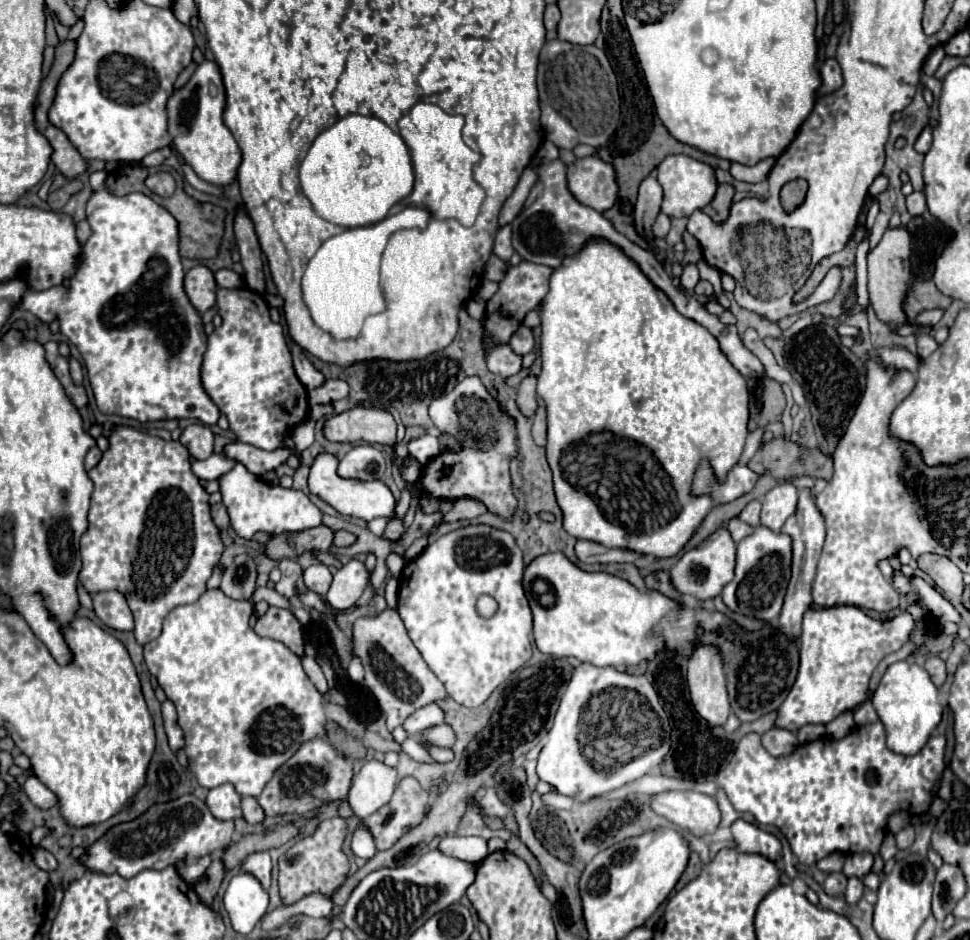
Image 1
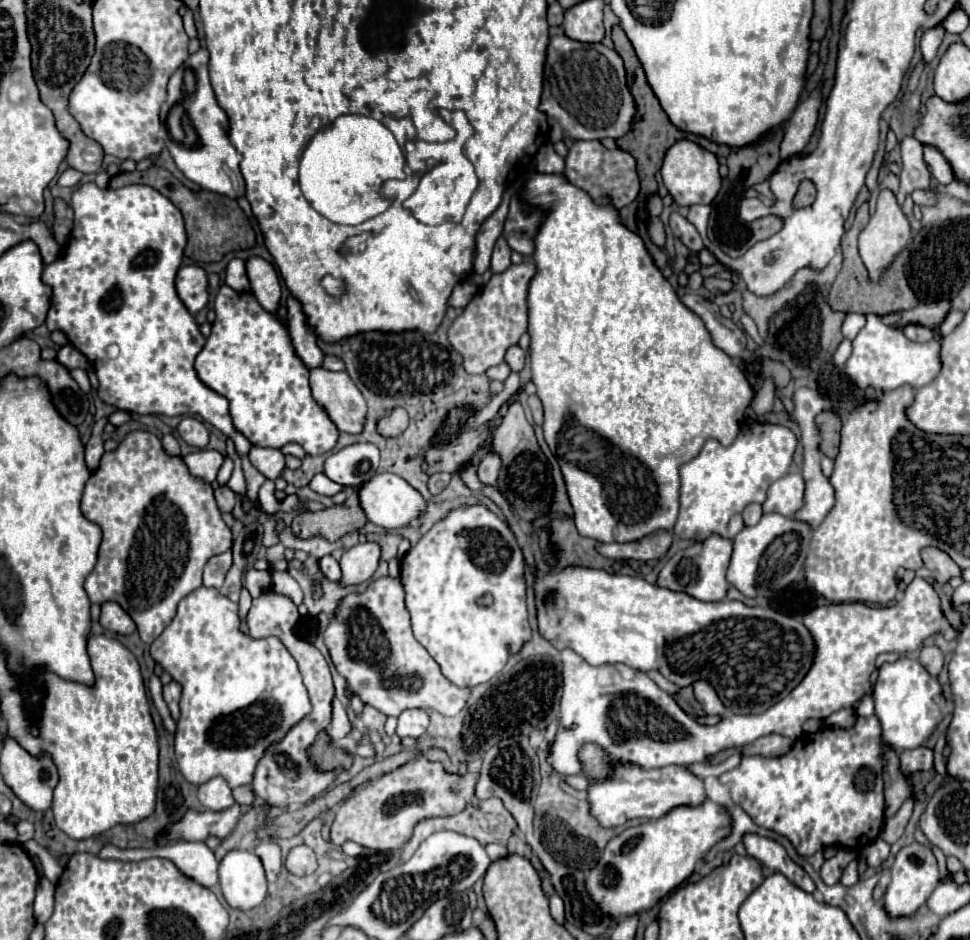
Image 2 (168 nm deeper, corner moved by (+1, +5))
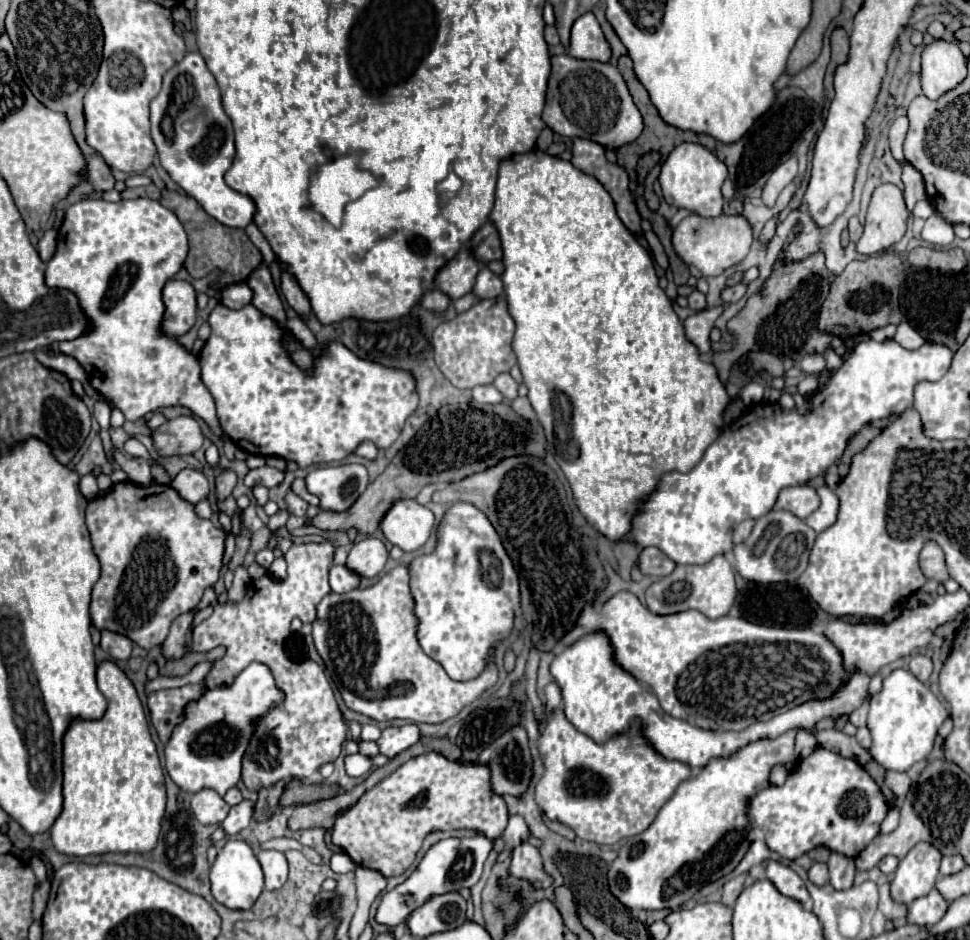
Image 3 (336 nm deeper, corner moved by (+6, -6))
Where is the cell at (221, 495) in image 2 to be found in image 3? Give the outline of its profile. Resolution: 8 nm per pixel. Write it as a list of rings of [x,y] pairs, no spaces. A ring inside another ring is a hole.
[[[231,470],[221,472],[221,474],[217,476],[217,480],[215,480],[215,498],[217,498],[219,502],[223,502],[227,496],[231,496],[231,490],[233,490],[235,482],[237,482],[235,472],[231,472]]]

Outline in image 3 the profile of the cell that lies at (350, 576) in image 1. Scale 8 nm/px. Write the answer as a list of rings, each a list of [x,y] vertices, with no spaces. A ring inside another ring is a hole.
[[[363,538],[353,544],[347,556],[347,568],[361,578],[377,576],[387,562],[387,550],[379,538]]]

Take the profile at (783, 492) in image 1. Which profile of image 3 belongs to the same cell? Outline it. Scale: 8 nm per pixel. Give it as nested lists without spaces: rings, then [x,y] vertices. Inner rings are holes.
[[[789,486],[781,490],[775,502],[775,510],[789,510],[797,518],[807,518],[819,506],[819,496],[811,486]]]

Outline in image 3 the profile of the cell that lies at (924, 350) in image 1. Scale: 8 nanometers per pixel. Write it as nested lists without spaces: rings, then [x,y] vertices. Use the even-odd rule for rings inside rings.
[[[901,322],[897,326],[897,332],[895,332],[895,338],[893,340],[897,340],[907,350],[917,350],[919,346],[925,344],[925,340],[919,336],[919,332],[915,328],[909,326],[909,322]]]

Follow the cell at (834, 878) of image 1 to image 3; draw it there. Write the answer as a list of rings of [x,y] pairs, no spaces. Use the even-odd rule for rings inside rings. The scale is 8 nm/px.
[[[815,862],[815,864],[811,866],[811,870],[809,870],[809,880],[811,880],[813,884],[817,884],[817,886],[829,884],[829,870],[827,870],[827,864]]]

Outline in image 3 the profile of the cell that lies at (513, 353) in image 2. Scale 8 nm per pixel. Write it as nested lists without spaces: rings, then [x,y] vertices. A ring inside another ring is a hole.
[[[509,372],[499,374],[499,376],[495,378],[493,384],[501,390],[501,394],[505,396],[505,400],[515,400],[515,398],[517,398],[517,388],[519,388],[519,384],[511,378]]]

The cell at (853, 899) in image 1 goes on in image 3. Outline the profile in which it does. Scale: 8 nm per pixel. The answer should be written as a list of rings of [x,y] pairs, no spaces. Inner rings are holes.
[[[833,852],[827,866],[829,866],[829,882],[835,890],[849,890],[853,886],[853,876],[857,870],[853,858],[845,858],[843,854]]]

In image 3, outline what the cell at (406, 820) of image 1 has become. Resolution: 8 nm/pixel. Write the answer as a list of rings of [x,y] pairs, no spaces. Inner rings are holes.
[[[427,752],[423,756],[411,758],[391,776],[381,780],[373,790],[367,790],[355,806],[341,814],[333,824],[333,844],[347,850],[355,864],[373,868],[385,878],[403,874],[415,860],[417,850],[421,848],[423,838],[435,830],[477,830],[487,838],[495,840],[503,834],[507,826],[507,808],[501,796],[491,792],[489,768],[479,764],[461,764],[451,762],[439,752]]]

